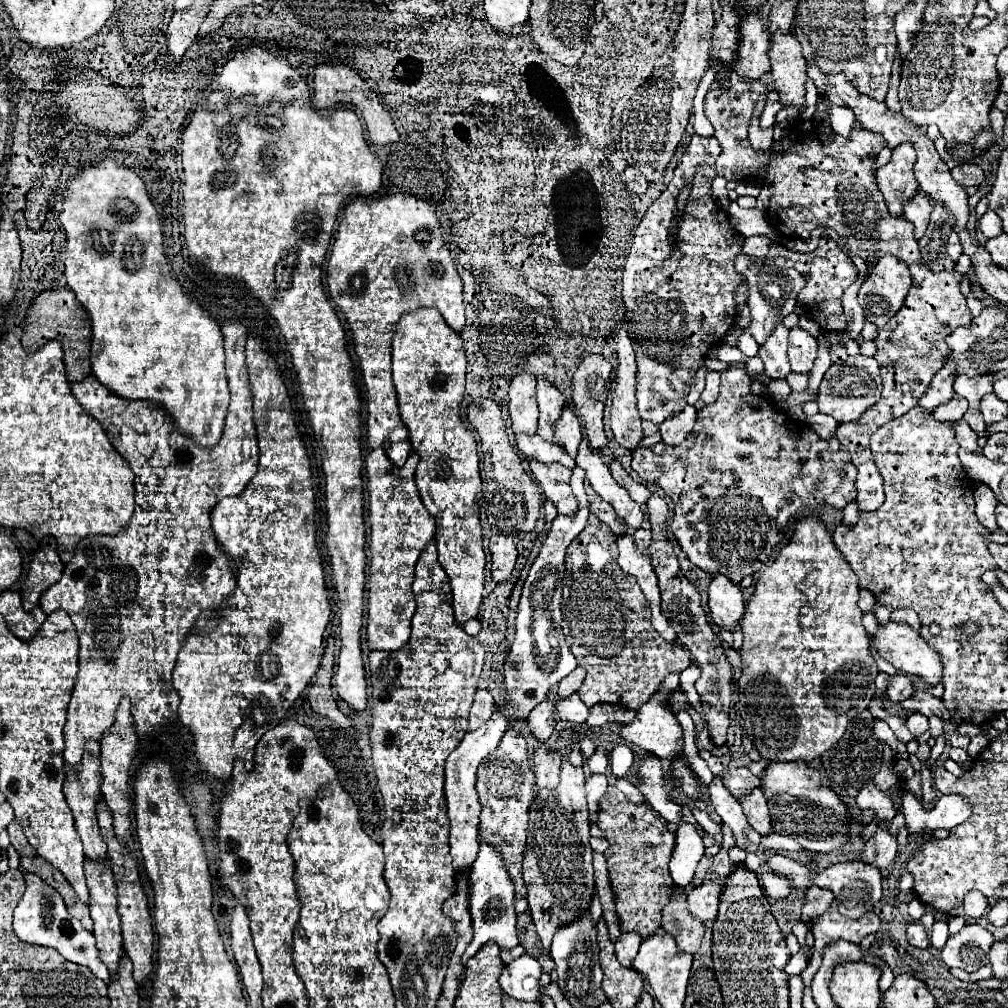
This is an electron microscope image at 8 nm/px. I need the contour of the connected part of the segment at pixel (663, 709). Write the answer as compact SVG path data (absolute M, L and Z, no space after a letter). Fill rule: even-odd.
M662 687L662 691L658 691L648 703L644 703L644 707L638 709L636 719L630 725L624 725L624 729L620 731L620 735L628 741L632 741L634 745L662 757L662 759L674 759L684 751L684 729L680 725L680 721L676 719L676 715L670 711L668 699L674 693L672 687Z

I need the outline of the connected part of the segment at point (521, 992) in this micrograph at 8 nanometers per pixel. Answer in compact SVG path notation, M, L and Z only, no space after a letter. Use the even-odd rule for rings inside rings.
M522 955L504 967L500 987L506 995L512 995L518 1001L540 1001L544 997L538 987L540 975L540 963L530 955Z

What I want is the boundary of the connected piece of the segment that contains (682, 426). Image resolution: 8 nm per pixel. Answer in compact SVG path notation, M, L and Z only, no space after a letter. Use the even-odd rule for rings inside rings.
M686 405L680 415L674 415L674 419L666 419L666 423L660 425L662 443L680 445L692 431L694 421L696 421L696 409L692 405Z

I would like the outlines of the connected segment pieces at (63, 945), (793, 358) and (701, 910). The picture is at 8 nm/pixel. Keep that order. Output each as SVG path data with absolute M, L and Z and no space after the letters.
M26 873L26 891L24 891L18 907L14 909L14 933L18 935L20 941L24 941L28 945L44 945L44 947L56 949L64 959L88 967L102 981L110 979L108 969L104 967L104 963L98 957L94 935L88 933L78 919L70 917L60 893L32 873Z
M800 327L790 329L790 345L788 345L788 359L794 373L808 373L816 359L818 343L816 339Z
M704 881L700 887L694 887L688 893L688 911L700 919L702 923L714 921L718 913L718 897L724 883L720 881Z

